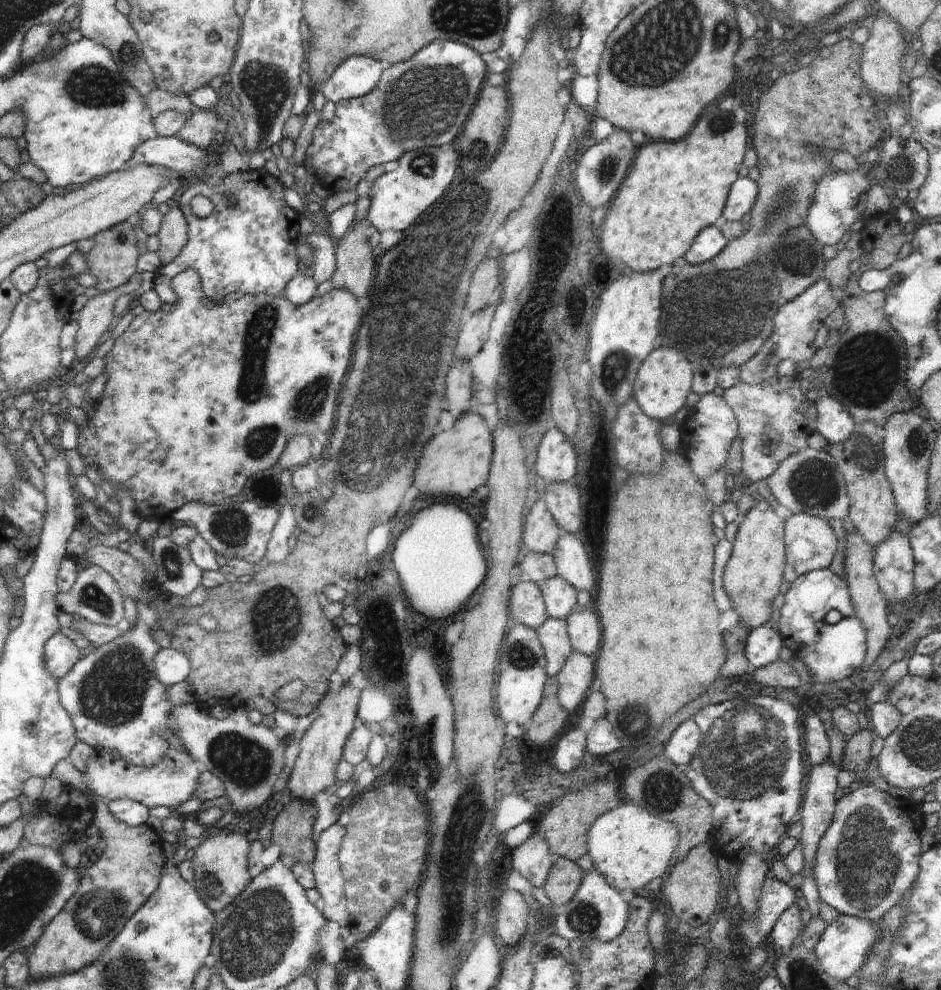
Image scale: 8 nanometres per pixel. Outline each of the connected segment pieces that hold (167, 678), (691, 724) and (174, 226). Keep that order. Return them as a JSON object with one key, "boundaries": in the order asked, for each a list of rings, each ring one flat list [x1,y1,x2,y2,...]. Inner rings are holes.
{"boundaries":[[[174,647,160,649,153,660,156,676,164,686,174,686,187,680,191,671,188,657]],[[693,718,682,722,672,733,667,746,666,756,678,766,690,764,700,746,700,729]],[[172,205,169,212,163,215,163,221,157,237,159,247,156,252,162,265,176,260,188,242,188,225,184,213,178,205]]]}

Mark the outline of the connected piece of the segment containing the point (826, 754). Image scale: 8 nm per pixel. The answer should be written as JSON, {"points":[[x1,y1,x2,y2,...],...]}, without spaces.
{"points":[[802,715,802,724,805,754,808,755,812,766,830,759,831,746,819,716]]}

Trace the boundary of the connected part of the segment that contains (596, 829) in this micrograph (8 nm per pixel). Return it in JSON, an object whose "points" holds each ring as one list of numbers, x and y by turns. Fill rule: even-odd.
{"points":[[628,801,621,802,616,808,600,815,587,832,587,853,590,854,594,870,598,871,613,889,619,891,624,888,637,891,654,878,660,878,673,865,678,845,679,834,674,823,663,821]]}

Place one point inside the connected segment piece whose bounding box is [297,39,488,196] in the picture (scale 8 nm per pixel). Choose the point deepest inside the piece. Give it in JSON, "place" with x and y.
{"place":[425,101]}

